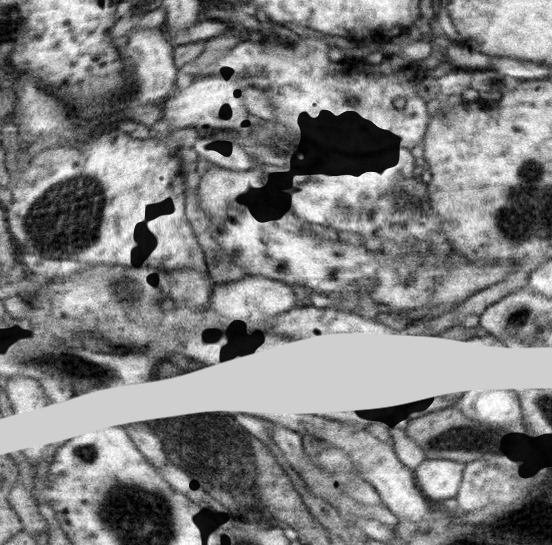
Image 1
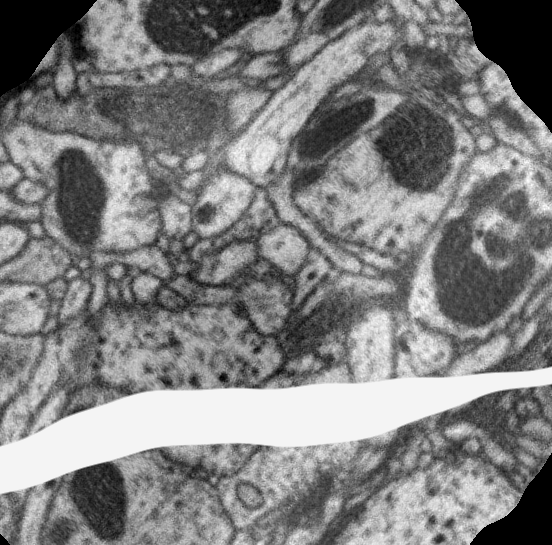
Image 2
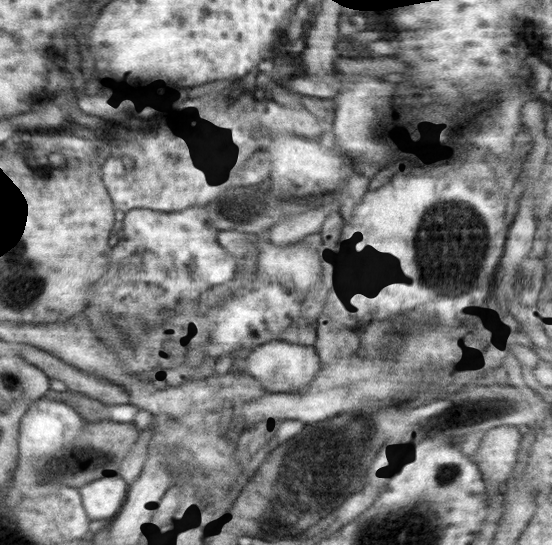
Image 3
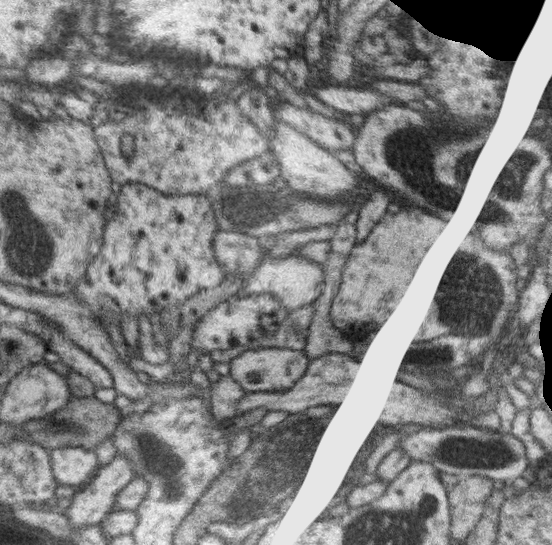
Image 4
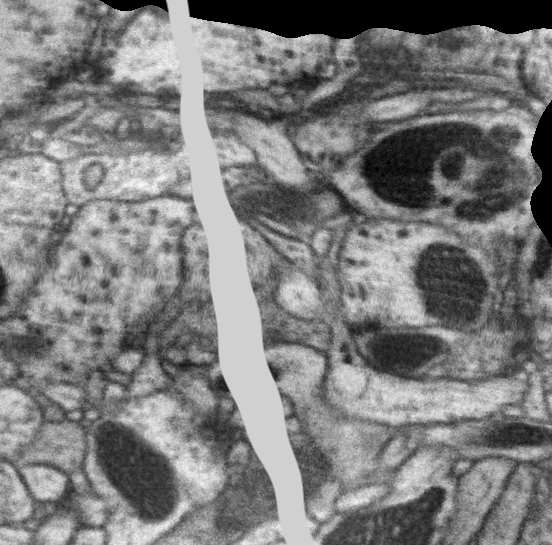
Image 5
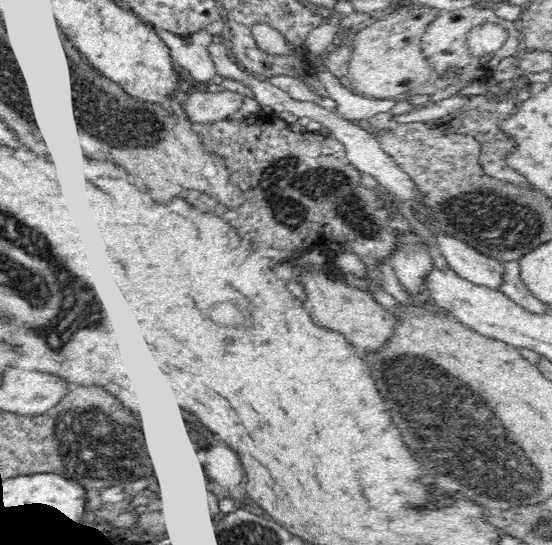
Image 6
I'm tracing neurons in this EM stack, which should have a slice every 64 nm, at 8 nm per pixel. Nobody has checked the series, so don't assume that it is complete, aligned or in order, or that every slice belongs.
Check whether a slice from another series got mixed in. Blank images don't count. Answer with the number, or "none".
6

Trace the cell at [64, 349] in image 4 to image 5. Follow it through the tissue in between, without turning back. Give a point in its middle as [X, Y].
[72, 396]

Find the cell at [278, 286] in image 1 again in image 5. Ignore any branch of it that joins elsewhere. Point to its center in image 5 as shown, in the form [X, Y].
[353, 450]

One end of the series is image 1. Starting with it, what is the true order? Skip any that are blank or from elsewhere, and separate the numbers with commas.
1, 3, 4, 2, 5

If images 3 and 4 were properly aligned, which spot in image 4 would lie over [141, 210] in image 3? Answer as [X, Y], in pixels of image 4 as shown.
[137, 184]

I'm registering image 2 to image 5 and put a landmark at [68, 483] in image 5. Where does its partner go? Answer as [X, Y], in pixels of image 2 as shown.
[24, 229]

